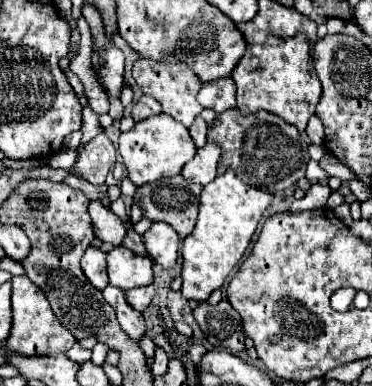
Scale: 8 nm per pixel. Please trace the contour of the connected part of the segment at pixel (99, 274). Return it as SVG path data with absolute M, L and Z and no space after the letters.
M88 248L82 256L82 270L88 276L88 280L98 288L104 290L108 286L106 276L106 252L100 248Z

